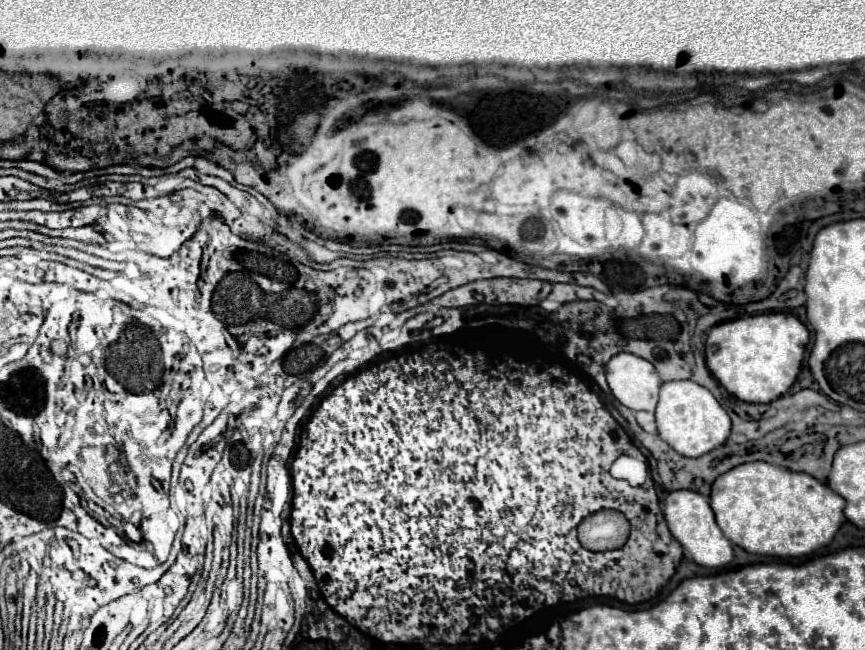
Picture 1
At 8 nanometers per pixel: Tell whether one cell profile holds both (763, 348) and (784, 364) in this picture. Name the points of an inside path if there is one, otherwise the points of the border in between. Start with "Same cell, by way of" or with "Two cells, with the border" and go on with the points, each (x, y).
Same cell, by way of (774, 354)

